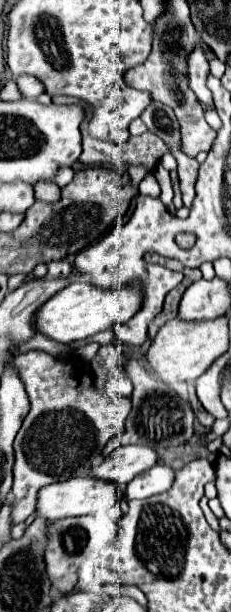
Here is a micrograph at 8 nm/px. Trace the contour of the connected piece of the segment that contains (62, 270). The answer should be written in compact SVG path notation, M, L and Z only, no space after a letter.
M51 261L47 263L47 277L55 279L55 277L69 277L73 273L71 269L71 263L69 261Z

